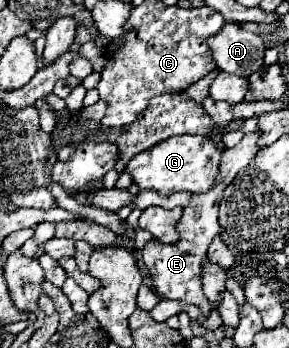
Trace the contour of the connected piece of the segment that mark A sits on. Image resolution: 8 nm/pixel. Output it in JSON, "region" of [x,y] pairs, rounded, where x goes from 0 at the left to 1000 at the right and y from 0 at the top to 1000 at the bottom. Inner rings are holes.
{"region":[[[772,69],[751,103],[730,103],[723,138],[751,190],[779,207],[862,218],[910,195],[917,126],[896,98],[841,86],[827,69]]]}

